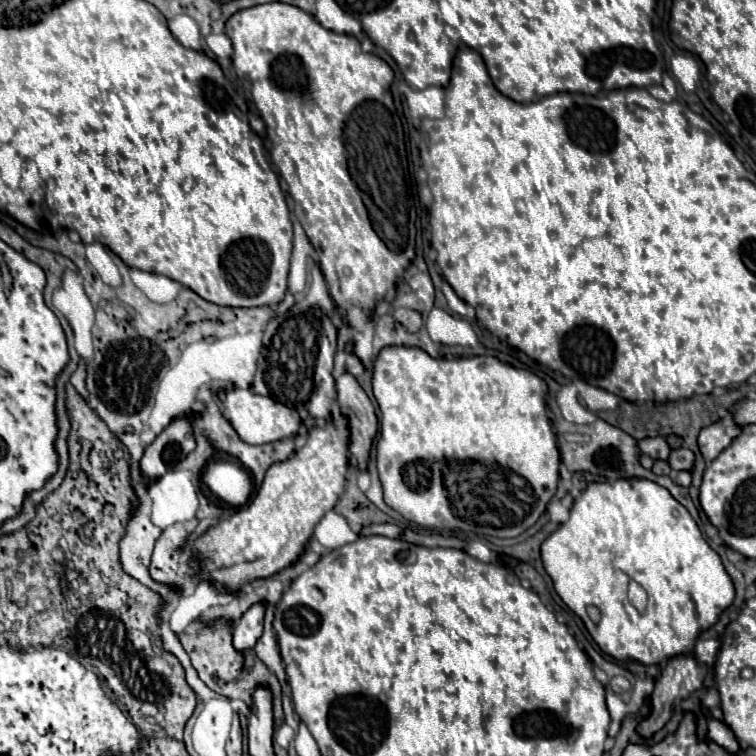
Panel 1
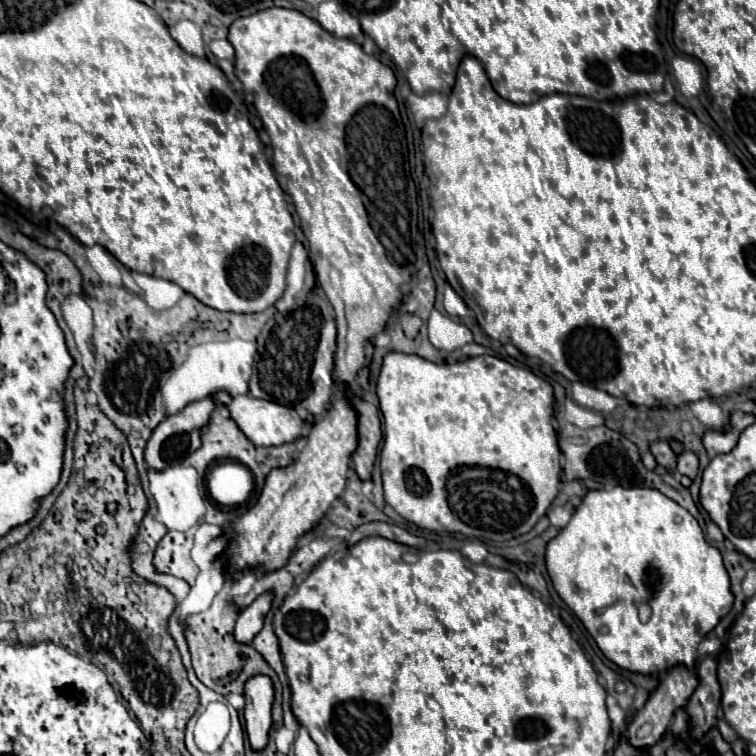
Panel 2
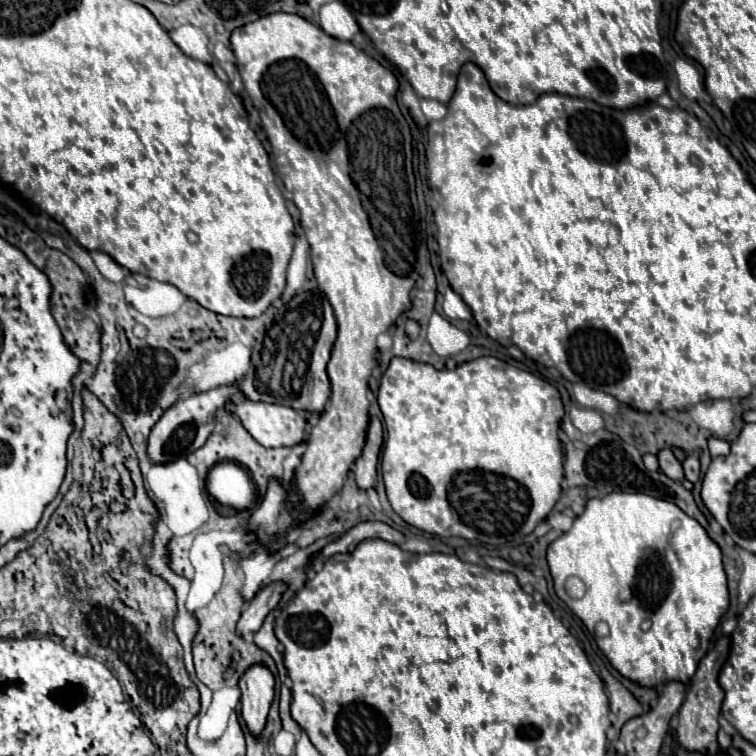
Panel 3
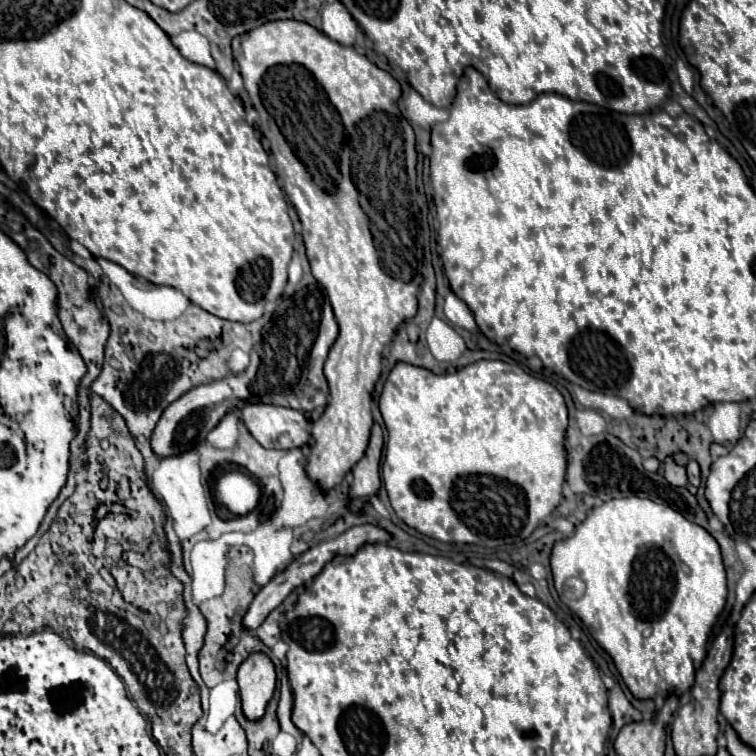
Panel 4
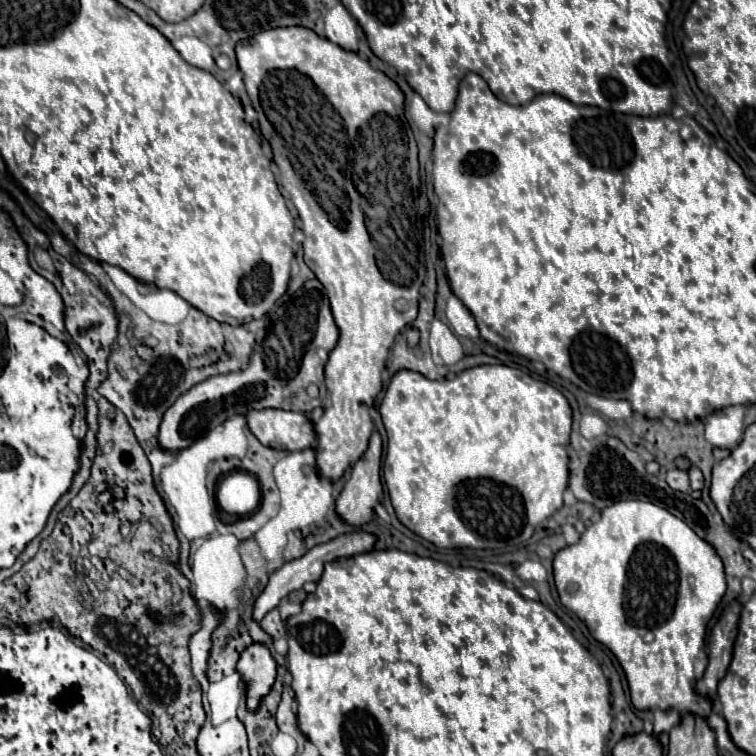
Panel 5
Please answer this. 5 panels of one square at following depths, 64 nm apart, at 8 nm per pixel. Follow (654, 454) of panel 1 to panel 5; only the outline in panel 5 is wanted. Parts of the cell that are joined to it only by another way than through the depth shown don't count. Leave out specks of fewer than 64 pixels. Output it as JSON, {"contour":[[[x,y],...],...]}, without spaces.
{"contour":[[[670,468],[666,472],[666,484],[672,488],[672,490],[678,490],[678,492],[690,492],[690,484],[688,484],[688,474],[678,470],[678,468]]]}

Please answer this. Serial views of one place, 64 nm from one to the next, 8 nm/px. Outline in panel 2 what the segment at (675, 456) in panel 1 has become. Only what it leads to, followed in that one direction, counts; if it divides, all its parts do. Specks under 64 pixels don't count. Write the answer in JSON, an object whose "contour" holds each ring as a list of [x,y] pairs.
{"contour":[[[686,450],[683,451],[678,456],[678,472],[688,476],[690,480],[694,480],[696,474],[698,474],[698,457],[696,454]]]}

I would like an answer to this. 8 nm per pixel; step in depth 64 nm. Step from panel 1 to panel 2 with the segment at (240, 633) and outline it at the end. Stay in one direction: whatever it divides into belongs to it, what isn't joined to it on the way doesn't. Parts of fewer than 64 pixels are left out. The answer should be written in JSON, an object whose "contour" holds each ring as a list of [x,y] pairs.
{"contour":[[[268,590],[262,596],[258,596],[250,606],[246,606],[236,622],[234,628],[234,636],[240,642],[252,642],[252,638],[260,632],[262,624],[264,624],[264,616],[266,612],[272,608],[272,600],[274,600],[274,592]]]}

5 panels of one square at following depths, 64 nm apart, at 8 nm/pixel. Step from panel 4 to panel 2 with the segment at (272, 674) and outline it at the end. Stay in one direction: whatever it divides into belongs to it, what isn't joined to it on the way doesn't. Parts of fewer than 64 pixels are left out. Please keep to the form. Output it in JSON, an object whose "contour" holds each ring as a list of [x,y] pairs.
{"contour":[[[254,674],[244,684],[244,720],[246,734],[254,750],[262,750],[268,742],[268,732],[272,726],[270,710],[274,702],[272,680],[266,674]]]}

